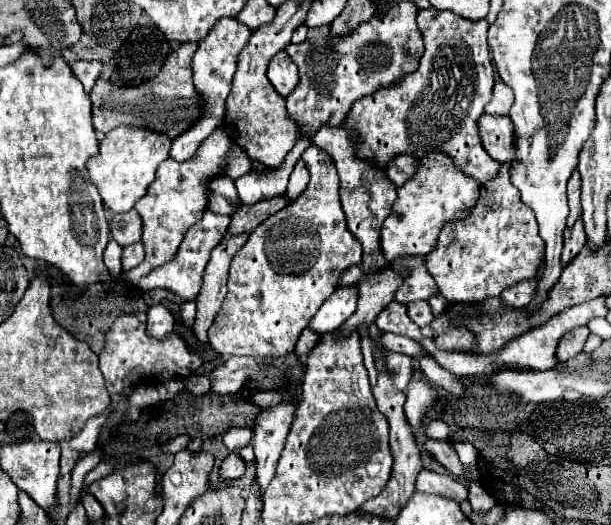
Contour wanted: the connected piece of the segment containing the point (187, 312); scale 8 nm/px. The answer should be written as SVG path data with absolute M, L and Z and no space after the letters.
M195 301L185 302L181 305L181 319L185 327L191 327L196 317L196 303Z

